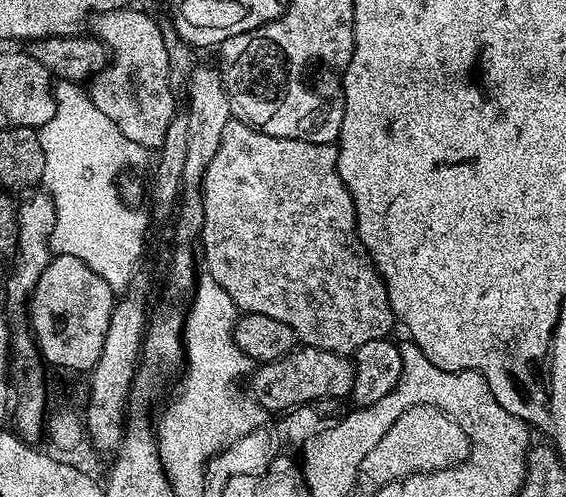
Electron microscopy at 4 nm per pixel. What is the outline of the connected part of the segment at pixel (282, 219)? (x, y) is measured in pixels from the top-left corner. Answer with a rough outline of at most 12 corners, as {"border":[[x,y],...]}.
{"border":[[232,120],[203,177],[206,273],[354,355],[387,286],[332,143]]}

